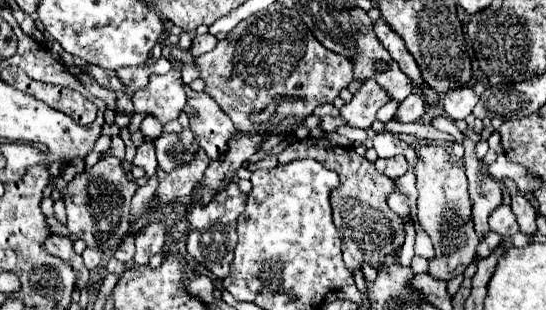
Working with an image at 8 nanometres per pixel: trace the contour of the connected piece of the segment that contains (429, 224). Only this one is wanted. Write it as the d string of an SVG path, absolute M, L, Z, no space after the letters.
M416 141L414 143L418 163L414 167L416 173L416 189L418 189L418 223L430 235L436 251L436 259L430 261L428 273L438 279L454 279L462 275L464 269L474 261L478 237L474 233L472 223L472 199L468 193L468 179L464 173L464 165L452 161L452 155L446 147Z

